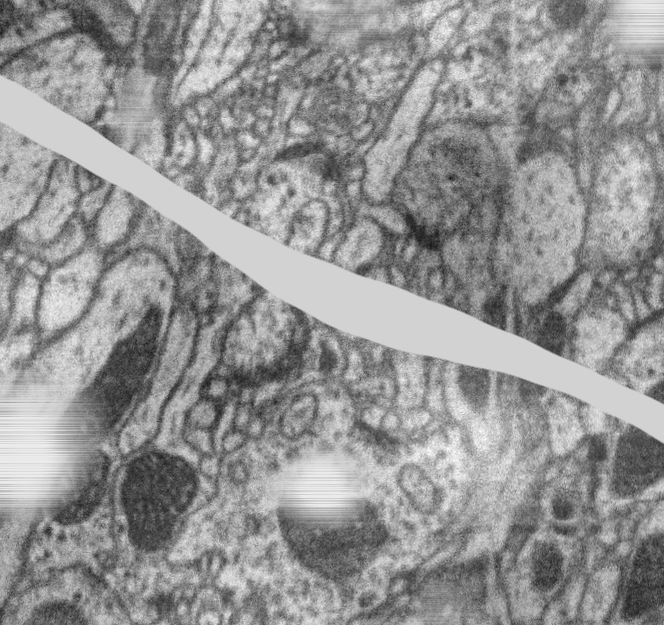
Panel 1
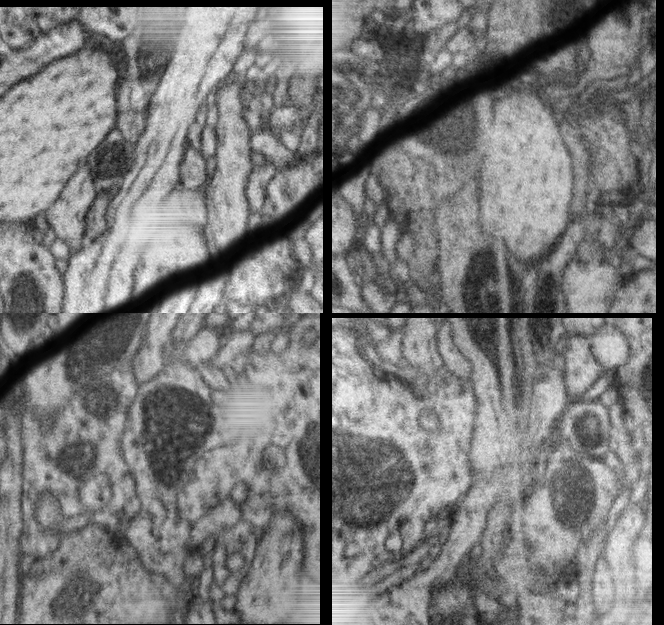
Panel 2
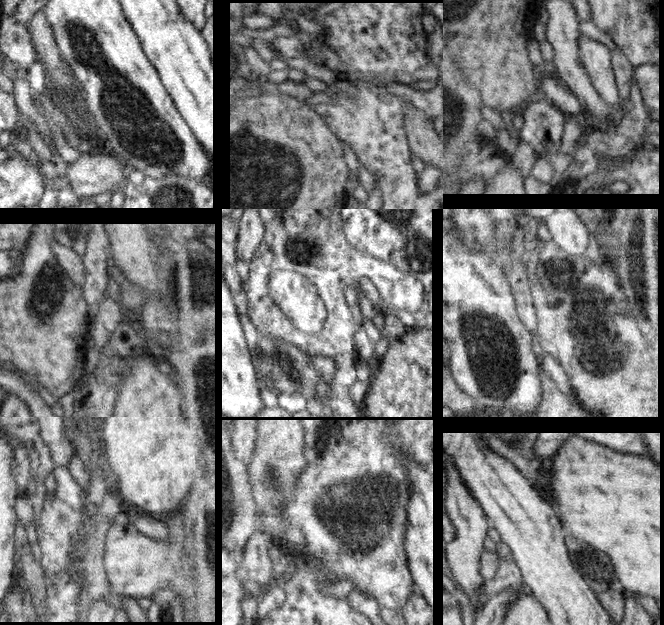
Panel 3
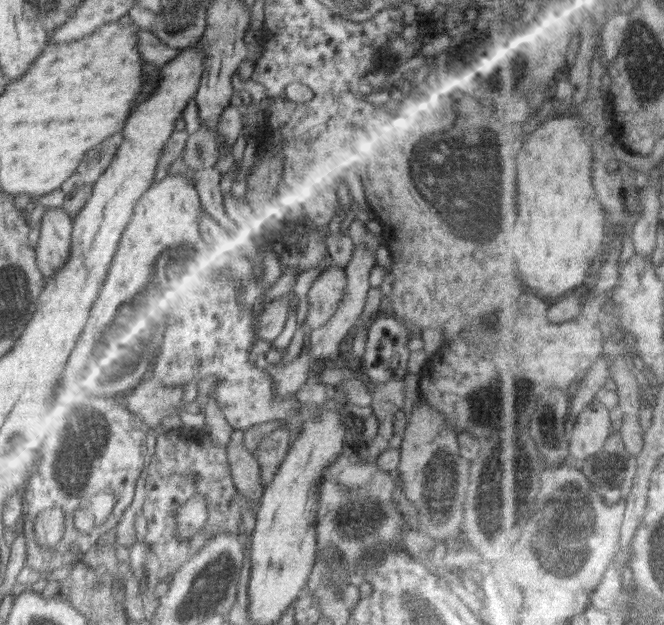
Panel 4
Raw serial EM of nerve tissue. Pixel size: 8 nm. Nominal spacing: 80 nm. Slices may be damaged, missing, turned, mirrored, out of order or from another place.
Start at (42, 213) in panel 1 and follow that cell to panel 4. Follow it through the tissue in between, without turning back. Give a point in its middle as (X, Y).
(54, 249)

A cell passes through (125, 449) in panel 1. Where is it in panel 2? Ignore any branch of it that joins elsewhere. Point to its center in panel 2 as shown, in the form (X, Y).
(228, 206)

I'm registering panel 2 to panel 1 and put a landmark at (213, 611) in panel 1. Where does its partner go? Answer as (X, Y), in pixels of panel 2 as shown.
(241, 552)

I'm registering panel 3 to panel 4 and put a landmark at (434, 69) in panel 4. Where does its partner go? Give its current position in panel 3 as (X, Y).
(259, 62)

